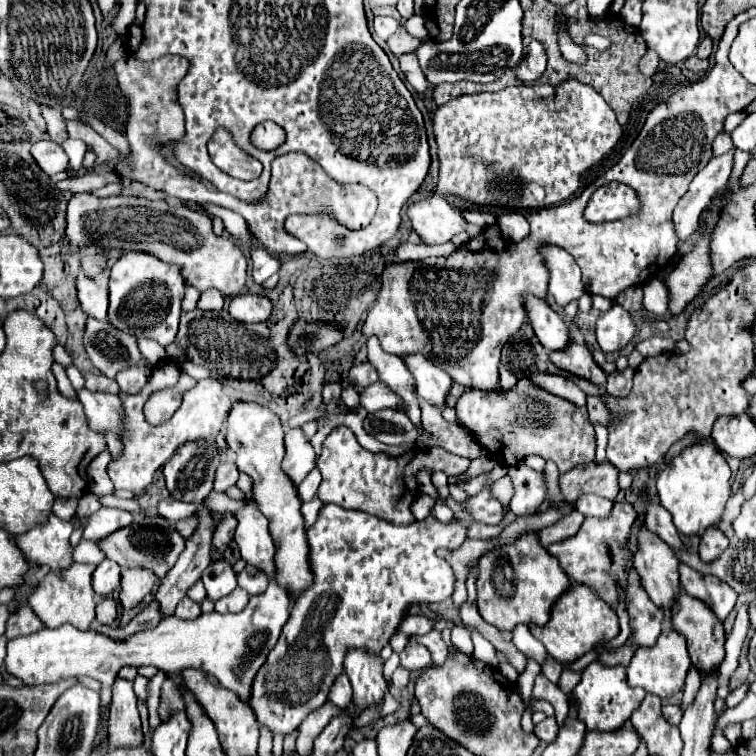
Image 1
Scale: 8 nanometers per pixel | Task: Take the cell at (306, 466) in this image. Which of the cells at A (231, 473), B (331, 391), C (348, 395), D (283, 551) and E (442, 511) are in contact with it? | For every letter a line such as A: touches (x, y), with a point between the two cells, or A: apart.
A: apart
B: apart
C: apart
D: touches (282, 460)
E: apart

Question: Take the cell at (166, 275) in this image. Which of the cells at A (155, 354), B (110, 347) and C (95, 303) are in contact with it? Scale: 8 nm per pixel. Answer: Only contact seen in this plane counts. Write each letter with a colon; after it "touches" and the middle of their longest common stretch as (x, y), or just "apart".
A: touches (151, 339)
B: touches (121, 329)
C: touches (108, 301)

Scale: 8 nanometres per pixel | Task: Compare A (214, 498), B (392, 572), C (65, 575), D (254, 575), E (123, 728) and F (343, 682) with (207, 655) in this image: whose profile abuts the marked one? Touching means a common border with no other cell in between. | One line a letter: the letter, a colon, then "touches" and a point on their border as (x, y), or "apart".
A: touches (241, 507)
B: touches (269, 651)
C: touches (69, 624)
D: touches (264, 573)
E: touches (111, 691)
F: apart

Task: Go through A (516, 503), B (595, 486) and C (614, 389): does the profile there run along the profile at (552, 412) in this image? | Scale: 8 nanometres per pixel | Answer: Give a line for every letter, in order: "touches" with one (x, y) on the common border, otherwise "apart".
A: touches (516, 465)
B: touches (576, 466)
C: apart

